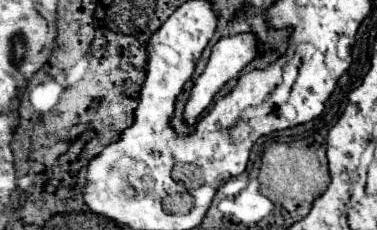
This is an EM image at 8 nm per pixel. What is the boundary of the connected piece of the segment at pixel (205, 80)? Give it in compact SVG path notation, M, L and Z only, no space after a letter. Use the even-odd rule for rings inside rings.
M224 36L220 42L216 42L212 46L212 54L210 54L210 60L208 60L208 66L206 70L202 72L202 76L196 80L194 88L192 88L192 94L190 94L190 100L186 104L186 110L184 110L184 118L188 124L194 124L194 120L204 112L204 108L208 108L208 104L212 102L214 94L230 80L230 78L238 78L238 74L242 72L242 68L254 58L254 38L252 36L234 36L234 38L228 38Z

